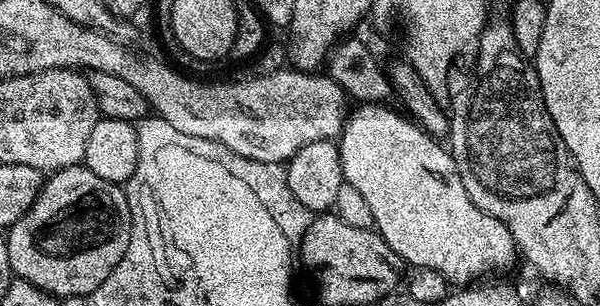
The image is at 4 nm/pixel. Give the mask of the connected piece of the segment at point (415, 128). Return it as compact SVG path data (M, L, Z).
M386 104L355 105L349 111L346 125L337 139L343 179L352 184L352 188L358 189L368 208L372 208L377 232L403 263L410 265L411 262L411 267L419 270L432 268L458 288L497 275L494 274L497 270L508 269L514 258L519 257L512 232L508 232L496 216L488 216L488 212L472 204L472 196L468 196L460 180L460 172L449 149L424 133L422 127L405 113L390 108Z

